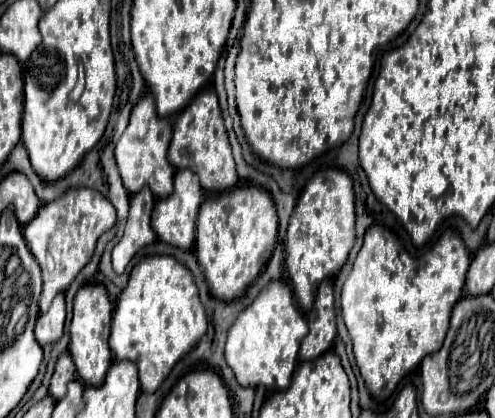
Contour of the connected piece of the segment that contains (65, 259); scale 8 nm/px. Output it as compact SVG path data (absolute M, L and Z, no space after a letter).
M70 189L66 195L62 195L56 201L50 201L46 205L42 205L38 209L38 215L24 227L24 239L28 243L28 249L32 251L32 255L36 257L40 269L42 269L42 279L44 279L44 289L42 289L42 297L40 297L40 311L48 311L52 299L56 297L56 293L62 293L70 287L70 283L74 281L74 277L84 269L84 265L92 259L98 237L112 229L116 223L116 209L112 207L112 203L94 189Z

